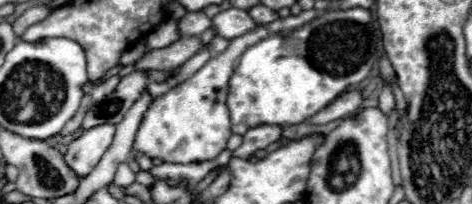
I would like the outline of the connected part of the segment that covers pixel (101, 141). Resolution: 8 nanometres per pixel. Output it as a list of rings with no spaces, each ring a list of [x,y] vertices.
[[[101,124],[101,126],[85,130],[79,138],[75,138],[67,146],[65,164],[77,176],[87,176],[97,166],[97,162],[101,160],[105,150],[109,148],[113,134],[115,134],[113,124]]]

